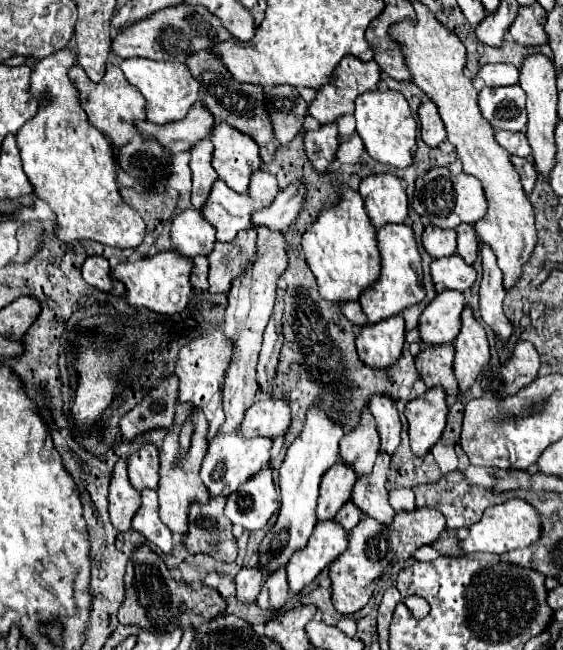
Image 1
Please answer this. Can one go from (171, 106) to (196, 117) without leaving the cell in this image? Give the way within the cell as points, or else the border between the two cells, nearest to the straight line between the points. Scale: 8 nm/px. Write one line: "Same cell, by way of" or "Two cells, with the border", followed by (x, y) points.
Two cells, with the border (146, 121), (156, 125), (167, 125), (169, 122), (182, 120), (186, 118), (191, 106), (194, 106), (195, 102), (198, 101)

